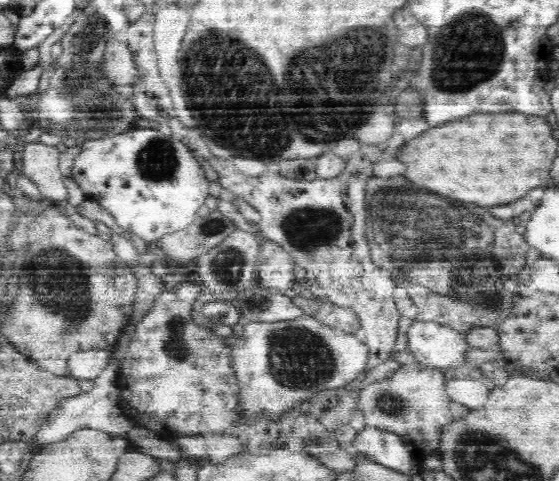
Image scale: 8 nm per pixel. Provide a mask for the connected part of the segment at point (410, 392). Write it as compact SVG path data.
M416 362L399 364L388 376L375 380L375 382L369 382L362 386L361 390L359 389L356 410L363 415L365 424L399 435L419 459L428 458L439 451L442 432L453 421L449 407L452 398L446 391L447 382L441 369L424 367Z

